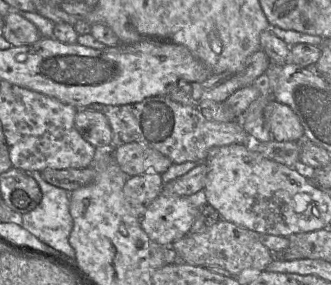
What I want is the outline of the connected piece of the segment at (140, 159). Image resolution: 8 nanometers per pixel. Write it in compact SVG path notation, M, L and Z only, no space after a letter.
M136 142L125 143L114 148L113 157L128 177L144 173L162 174L173 164L159 151Z

